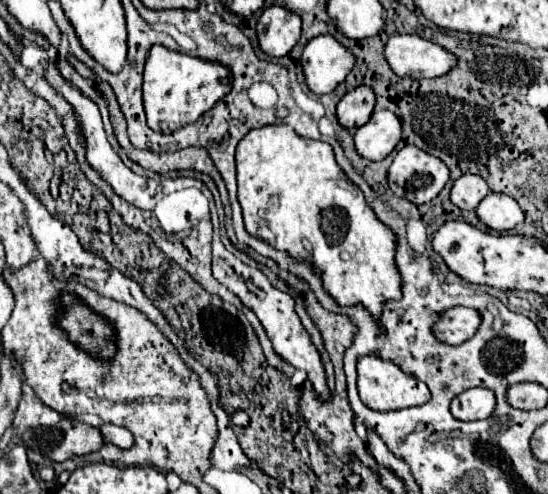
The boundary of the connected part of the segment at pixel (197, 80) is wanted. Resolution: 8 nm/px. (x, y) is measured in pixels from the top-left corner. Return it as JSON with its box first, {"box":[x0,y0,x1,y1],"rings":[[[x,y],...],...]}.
{"box":[142,44,232,134],"rings":[[[156,44],[148,52],[144,68],[142,98],[144,98],[146,122],[154,132],[170,134],[174,130],[180,130],[196,122],[220,98],[224,98],[230,92],[230,88],[232,88],[230,70],[226,66],[192,58],[188,54],[180,54]]]}

